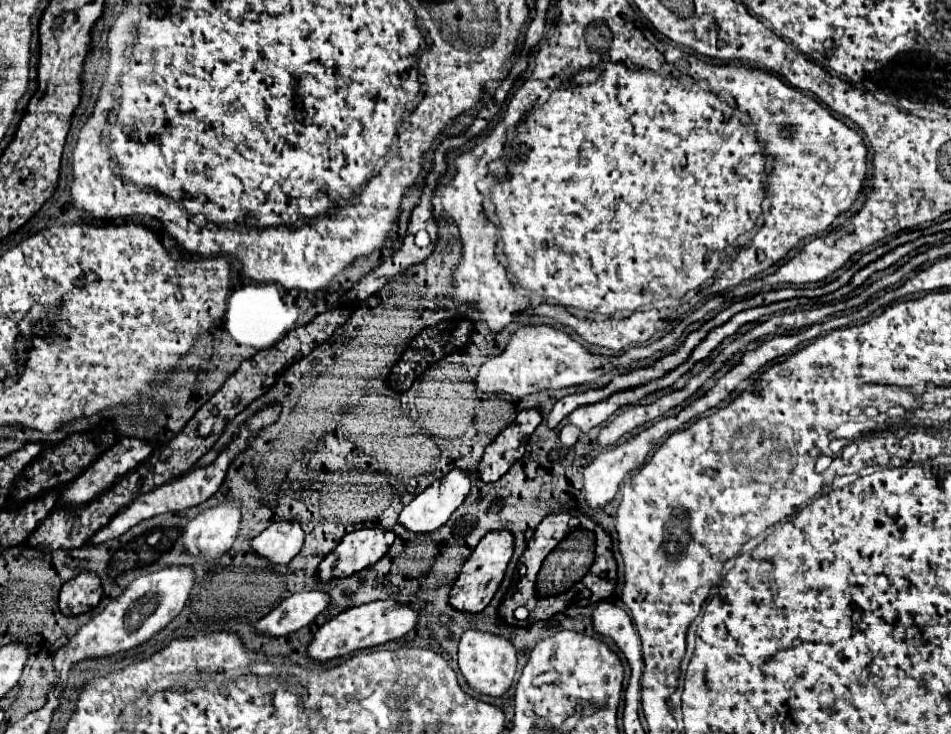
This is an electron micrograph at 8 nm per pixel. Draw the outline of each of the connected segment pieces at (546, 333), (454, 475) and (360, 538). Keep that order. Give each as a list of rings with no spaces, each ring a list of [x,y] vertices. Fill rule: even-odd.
[[[525,325],[519,327],[507,345],[507,349],[483,363],[477,377],[473,379],[481,393],[507,393],[515,399],[523,399],[525,395],[545,391],[545,389],[561,389],[573,385],[587,385],[595,383],[599,375],[605,375],[613,369],[629,369],[633,361],[647,359],[653,353],[669,347],[671,341],[653,343],[649,347],[635,347],[621,357],[605,357],[605,355],[591,355],[587,353],[575,339],[567,333],[549,327],[549,325]],[[607,363],[607,365],[601,365]]]
[[[453,469],[405,505],[399,515],[399,523],[411,533],[431,533],[447,523],[467,493],[469,473]]]
[[[359,529],[347,533],[335,551],[331,551],[319,565],[317,577],[331,581],[349,577],[369,565],[375,565],[393,545],[395,533],[387,529]]]

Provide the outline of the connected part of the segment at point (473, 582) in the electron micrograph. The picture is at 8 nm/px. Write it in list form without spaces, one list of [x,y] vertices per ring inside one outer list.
[[[509,531],[487,533],[463,563],[463,569],[449,591],[449,605],[461,613],[481,613],[493,599],[497,587],[501,585],[511,555],[513,555],[513,535]]]

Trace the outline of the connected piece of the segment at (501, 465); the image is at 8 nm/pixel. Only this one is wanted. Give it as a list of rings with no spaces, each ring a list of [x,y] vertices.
[[[535,409],[521,411],[515,423],[509,425],[503,433],[499,433],[493,443],[487,445],[483,459],[477,465],[479,479],[483,483],[495,483],[497,479],[501,479],[509,471],[509,467],[525,455],[525,445],[539,423],[541,423],[539,411]]]

